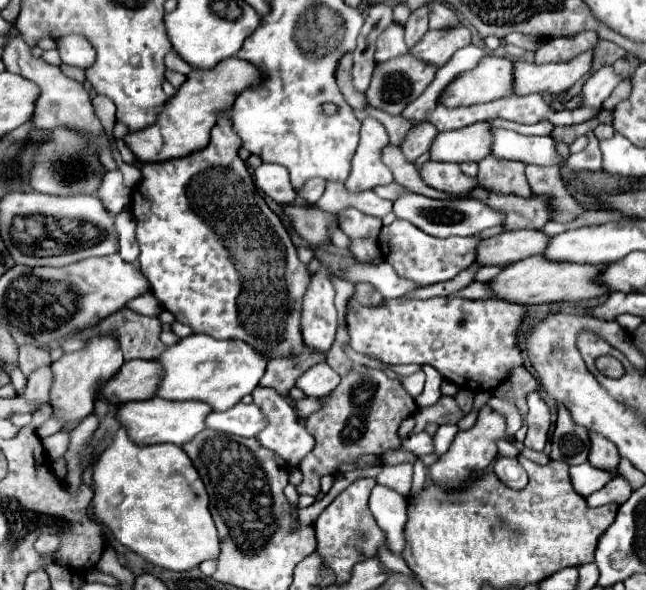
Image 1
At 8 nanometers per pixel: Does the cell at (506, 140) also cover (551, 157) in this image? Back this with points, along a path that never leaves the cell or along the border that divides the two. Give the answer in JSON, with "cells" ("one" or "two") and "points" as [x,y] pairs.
{"cells":"one","points":[[529,152]]}

